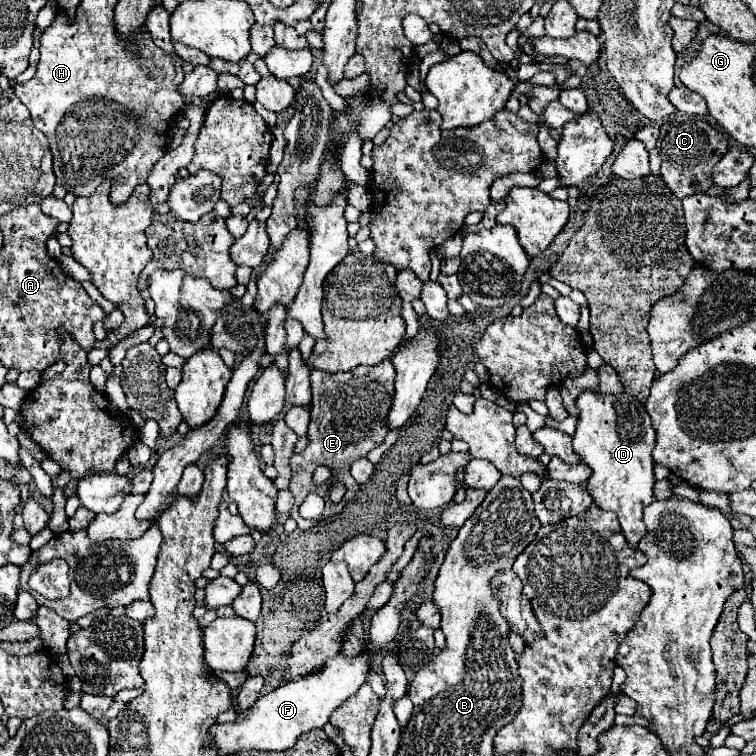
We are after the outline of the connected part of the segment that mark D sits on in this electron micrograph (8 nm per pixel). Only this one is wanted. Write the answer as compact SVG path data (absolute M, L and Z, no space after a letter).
M583 392L577 398L581 410L577 432L573 436L573 450L579 454L581 462L587 464L593 474L587 480L587 492L593 496L599 508L617 514L621 530L631 548L637 548L639 540L645 536L643 508L649 506L653 496L653 448L657 434L651 426L651 416L645 406L628 394L595 394Z

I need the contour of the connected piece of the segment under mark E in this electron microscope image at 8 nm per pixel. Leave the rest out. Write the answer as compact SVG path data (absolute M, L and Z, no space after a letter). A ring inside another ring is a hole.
M385 360L377 366L357 366L349 372L337 372L337 374L329 374L323 370L311 370L313 404L311 404L311 424L309 424L309 432L307 432L309 442L301 454L291 456L293 478L291 478L289 490L295 496L295 504L291 508L291 518L297 520L297 528L307 530L307 528L319 524L321 520L327 520L327 518L339 514L341 508L345 506L345 502L357 494L359 484L351 478L349 464L367 456L369 450L373 450L375 446L379 446L385 440L385 436L389 432L389 428L385 426L385 420L387 420L389 408L393 404L393 388L395 388L393 382L395 382L395 368L389 360ZM317 466L327 466L333 472L335 480L345 482L347 494L345 494L345 500L339 504L325 502L323 516L317 520L311 520L311 524L303 524L303 518L295 516L295 512L299 510L305 496L319 494L319 496L327 498L327 486L313 482L313 472Z

